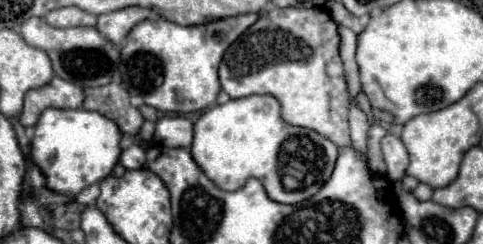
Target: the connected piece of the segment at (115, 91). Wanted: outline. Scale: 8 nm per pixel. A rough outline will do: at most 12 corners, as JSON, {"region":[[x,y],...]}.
{"region":[[122,85],[84,89],[84,109],[100,111],[124,135],[144,119]]}

